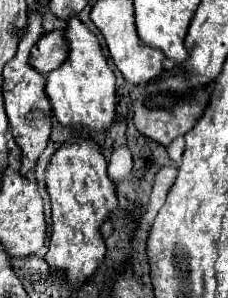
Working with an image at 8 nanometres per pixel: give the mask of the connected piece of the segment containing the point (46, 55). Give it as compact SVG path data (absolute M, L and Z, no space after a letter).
M55 29L51 33L43 33L39 37L39 41L33 45L31 57L29 57L29 65L39 71L41 75L51 73L53 69L61 67L65 55L67 55L67 47L65 47L65 39L63 39L63 31Z

